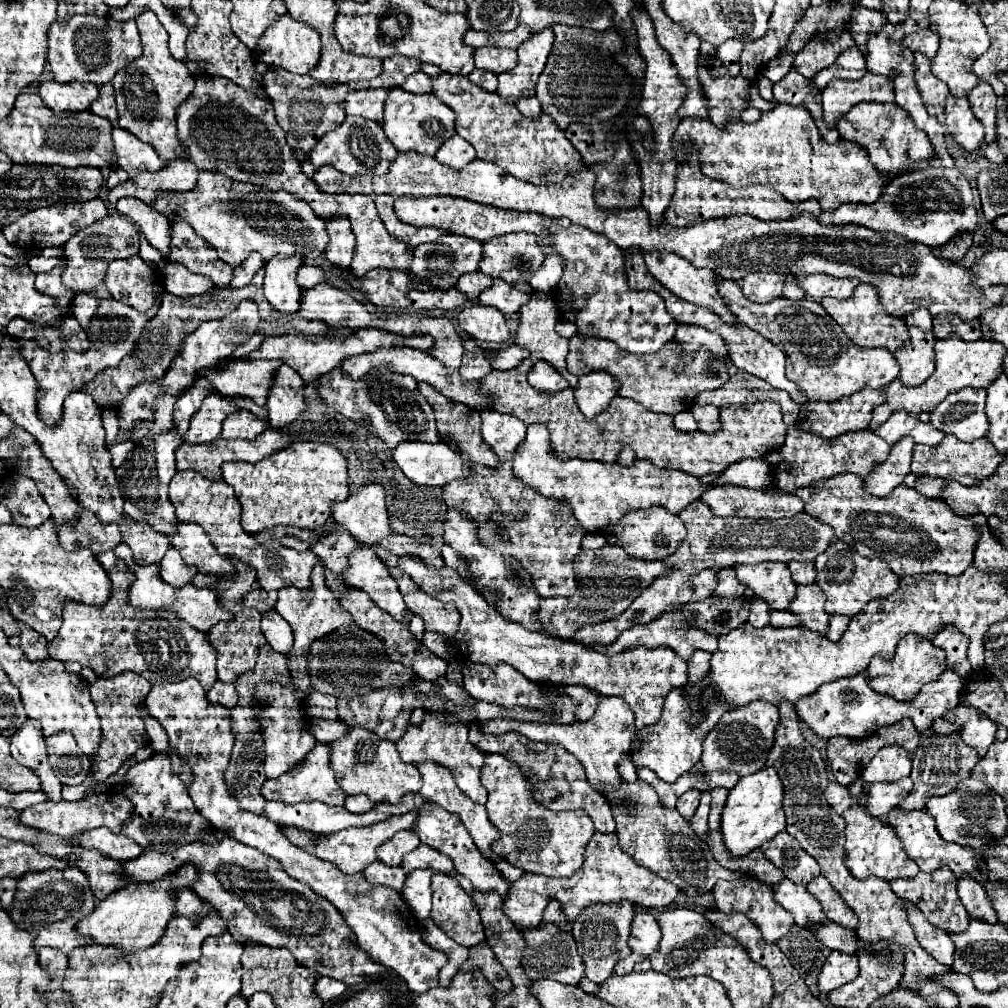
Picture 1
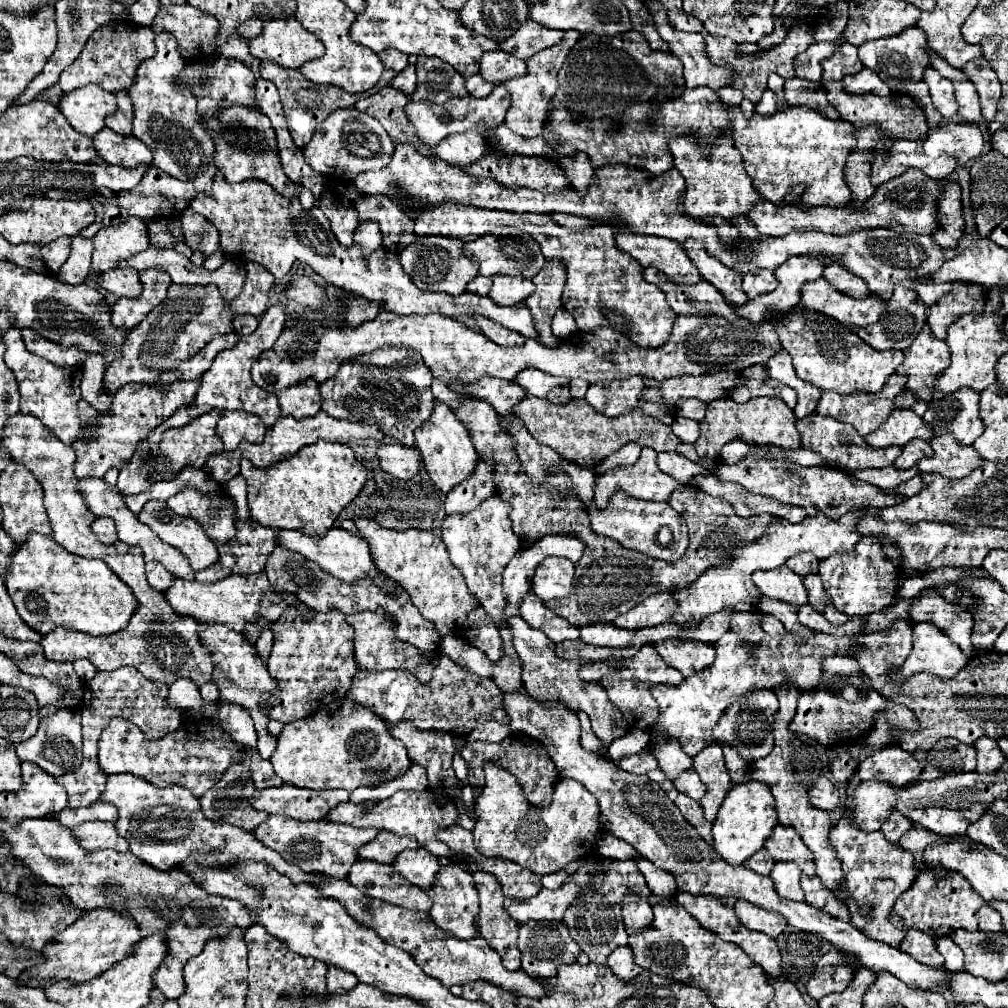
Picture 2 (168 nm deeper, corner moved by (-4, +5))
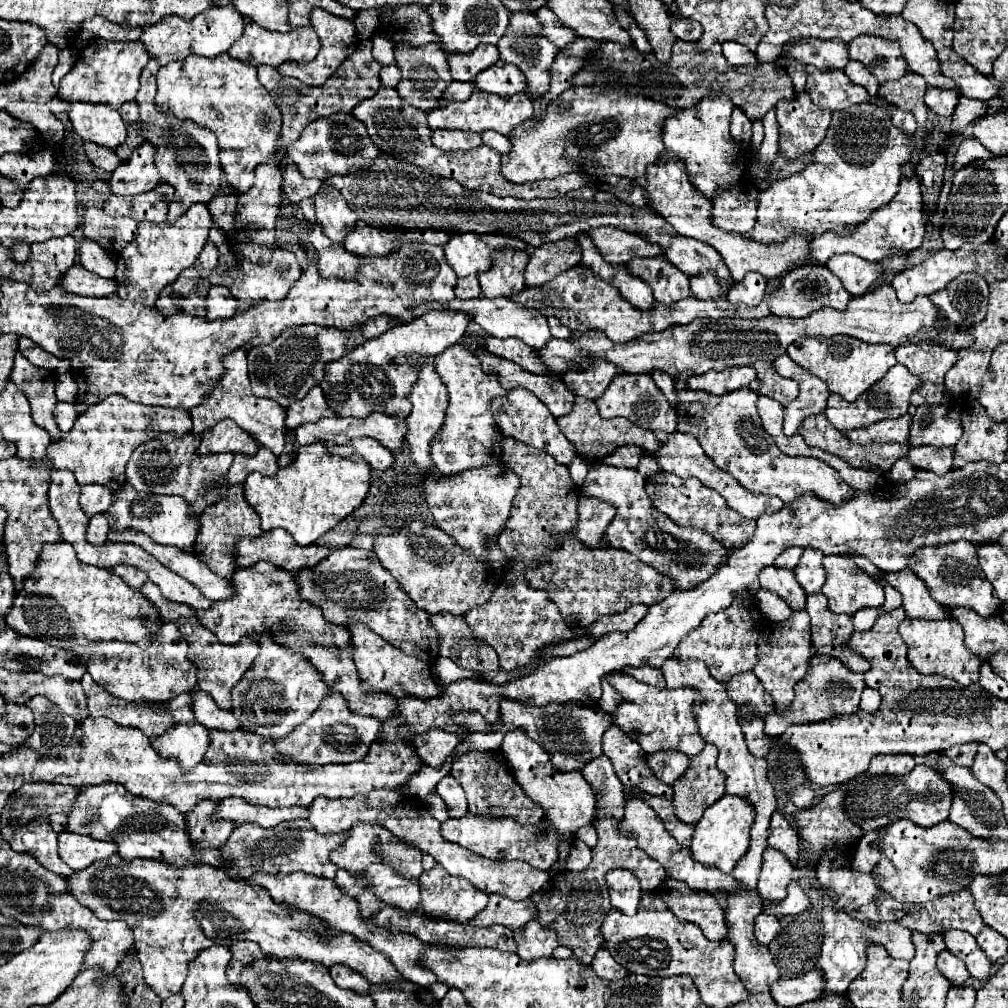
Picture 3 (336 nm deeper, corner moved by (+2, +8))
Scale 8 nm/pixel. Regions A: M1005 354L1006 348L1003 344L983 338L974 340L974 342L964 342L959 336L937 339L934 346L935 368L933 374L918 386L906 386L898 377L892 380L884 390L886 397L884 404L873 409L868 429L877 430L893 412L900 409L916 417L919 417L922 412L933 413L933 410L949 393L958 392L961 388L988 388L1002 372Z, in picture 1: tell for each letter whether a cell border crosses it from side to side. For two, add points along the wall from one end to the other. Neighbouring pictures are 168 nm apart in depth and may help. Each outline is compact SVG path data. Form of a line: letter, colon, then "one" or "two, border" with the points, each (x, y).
A: one

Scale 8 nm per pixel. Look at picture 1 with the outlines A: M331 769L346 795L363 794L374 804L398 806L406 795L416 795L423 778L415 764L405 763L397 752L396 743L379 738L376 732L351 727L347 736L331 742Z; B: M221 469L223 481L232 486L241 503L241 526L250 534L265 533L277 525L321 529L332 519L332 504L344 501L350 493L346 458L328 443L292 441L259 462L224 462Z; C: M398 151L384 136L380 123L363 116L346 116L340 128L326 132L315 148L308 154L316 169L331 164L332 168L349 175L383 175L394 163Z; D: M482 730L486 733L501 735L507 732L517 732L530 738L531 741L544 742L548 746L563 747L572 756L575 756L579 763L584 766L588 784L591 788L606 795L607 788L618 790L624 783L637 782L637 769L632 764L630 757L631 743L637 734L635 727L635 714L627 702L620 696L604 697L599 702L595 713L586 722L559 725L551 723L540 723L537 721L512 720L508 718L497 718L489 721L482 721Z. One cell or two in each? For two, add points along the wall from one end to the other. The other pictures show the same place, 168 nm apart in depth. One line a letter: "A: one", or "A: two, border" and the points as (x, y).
A: one
B: one
C: one
D: two, border (629, 757), (624, 758), (619, 763), (619, 772), (624, 782)

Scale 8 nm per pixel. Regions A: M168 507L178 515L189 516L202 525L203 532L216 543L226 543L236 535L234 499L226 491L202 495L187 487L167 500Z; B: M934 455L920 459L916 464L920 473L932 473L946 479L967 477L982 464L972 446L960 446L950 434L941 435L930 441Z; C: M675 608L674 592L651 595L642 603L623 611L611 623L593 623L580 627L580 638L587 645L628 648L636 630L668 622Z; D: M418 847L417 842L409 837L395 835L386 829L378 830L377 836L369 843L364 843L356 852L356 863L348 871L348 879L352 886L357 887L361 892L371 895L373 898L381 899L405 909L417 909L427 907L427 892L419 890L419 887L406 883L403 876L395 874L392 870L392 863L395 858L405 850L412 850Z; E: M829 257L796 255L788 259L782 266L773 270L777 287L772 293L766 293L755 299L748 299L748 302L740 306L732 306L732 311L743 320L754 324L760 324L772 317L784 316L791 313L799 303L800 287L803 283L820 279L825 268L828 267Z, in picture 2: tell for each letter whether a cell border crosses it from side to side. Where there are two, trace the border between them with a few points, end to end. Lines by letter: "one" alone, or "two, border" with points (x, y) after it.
A: one
B: one
C: two, border (611, 622), (621, 628), (635, 630)
D: two, border (356, 860), (361, 859), (391, 864)
E: one

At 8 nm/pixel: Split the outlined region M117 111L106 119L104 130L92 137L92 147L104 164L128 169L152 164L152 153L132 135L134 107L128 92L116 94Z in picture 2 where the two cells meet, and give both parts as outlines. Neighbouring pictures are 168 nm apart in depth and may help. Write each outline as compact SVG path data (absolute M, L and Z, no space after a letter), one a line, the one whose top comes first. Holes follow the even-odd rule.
M128 92L116 94L116 101L117 111L106 119L106 126L118 135L129 136L132 134L134 118L133 103L131 98L129 98Z
M108 129L98 131L92 137L92 147L104 164L125 167L128 169L142 164L152 164L152 153L144 143L140 143L134 135L122 136Z

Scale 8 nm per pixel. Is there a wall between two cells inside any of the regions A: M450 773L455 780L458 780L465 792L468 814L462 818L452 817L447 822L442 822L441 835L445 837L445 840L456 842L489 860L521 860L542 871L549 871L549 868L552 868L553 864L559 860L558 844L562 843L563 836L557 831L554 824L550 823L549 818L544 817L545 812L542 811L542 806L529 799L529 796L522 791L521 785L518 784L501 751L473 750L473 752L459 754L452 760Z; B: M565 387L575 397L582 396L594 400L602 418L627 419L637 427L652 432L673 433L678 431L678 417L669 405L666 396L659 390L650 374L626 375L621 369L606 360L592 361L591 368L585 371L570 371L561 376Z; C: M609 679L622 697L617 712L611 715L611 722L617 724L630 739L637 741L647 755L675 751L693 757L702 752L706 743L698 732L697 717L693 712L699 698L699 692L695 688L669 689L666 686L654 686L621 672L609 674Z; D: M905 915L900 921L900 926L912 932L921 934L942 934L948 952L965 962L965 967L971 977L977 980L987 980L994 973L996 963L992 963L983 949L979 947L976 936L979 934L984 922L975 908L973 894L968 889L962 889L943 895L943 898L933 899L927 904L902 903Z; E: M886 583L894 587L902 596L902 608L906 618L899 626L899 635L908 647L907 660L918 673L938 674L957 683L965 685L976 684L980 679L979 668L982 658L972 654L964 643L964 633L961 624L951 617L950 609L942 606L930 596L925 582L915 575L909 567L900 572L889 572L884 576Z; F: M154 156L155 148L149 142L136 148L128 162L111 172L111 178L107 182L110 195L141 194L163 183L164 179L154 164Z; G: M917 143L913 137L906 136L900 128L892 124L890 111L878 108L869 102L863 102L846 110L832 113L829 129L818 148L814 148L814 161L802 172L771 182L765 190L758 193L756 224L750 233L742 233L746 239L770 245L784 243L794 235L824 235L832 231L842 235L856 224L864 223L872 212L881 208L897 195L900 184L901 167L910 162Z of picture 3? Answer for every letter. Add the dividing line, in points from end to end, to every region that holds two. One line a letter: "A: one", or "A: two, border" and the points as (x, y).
A: two, border (468, 813), (501, 815), (512, 818), (522, 824), (535, 823), (543, 817)
B: two, border (621, 373), (615, 375), (602, 392), (593, 399)
C: one
D: two, border (942, 935), (945, 931), (955, 928), (968, 931), (975, 937)
E: two, border (906, 617), (920, 619), (952, 618)
F: one
G: one

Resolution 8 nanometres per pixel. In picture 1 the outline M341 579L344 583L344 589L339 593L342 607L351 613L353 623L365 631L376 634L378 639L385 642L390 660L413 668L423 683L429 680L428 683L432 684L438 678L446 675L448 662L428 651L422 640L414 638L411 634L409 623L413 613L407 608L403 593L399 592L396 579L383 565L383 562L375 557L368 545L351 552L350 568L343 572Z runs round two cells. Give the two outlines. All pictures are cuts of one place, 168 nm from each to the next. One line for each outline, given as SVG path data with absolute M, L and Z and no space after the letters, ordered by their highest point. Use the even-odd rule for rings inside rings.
M368 545L350 554L350 568L343 572L342 583L362 588L375 605L389 613L395 620L410 623L413 613L407 608L403 593L399 592L396 579L376 558Z
M344 585L343 591L339 593L339 599L342 607L351 613L353 623L365 631L376 634L378 639L385 642L387 655L389 655L390 660L413 668L415 674L417 674L419 679L422 679L423 683L429 680L428 683L432 684L438 678L446 675L448 662L443 660L443 658L438 658L433 652L428 651L422 640L414 638L413 634L411 634L409 624L399 622L399 620L395 620L389 613L384 612L379 606L375 605L375 602L371 600L371 597L362 588Z

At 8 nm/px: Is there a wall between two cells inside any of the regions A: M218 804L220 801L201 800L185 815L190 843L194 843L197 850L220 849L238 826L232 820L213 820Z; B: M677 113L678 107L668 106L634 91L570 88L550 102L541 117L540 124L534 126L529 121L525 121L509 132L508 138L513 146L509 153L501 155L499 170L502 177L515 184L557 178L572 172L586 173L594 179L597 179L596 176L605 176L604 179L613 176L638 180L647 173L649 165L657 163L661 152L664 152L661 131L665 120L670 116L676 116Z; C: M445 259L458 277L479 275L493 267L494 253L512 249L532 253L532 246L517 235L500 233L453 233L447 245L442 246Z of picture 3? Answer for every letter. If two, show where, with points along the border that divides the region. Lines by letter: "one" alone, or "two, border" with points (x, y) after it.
A: one
B: one
C: one

